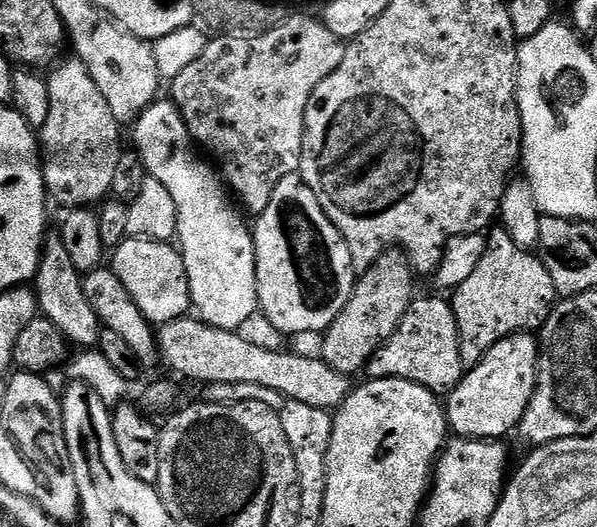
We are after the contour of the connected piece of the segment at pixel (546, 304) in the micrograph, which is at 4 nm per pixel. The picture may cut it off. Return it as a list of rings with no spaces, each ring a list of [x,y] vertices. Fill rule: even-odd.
[[[495,229],[487,234],[487,247],[485,248],[485,256],[481,256],[481,264],[477,264],[476,270],[469,276],[469,280],[465,280],[465,284],[455,287],[449,298],[455,319],[459,325],[461,360],[464,367],[467,368],[476,366],[483,359],[486,350],[493,348],[493,344],[505,340],[510,334],[538,331],[547,321],[552,310],[555,309],[557,301],[553,276],[549,276],[549,272],[538,253],[522,250],[508,236],[506,230]]]

